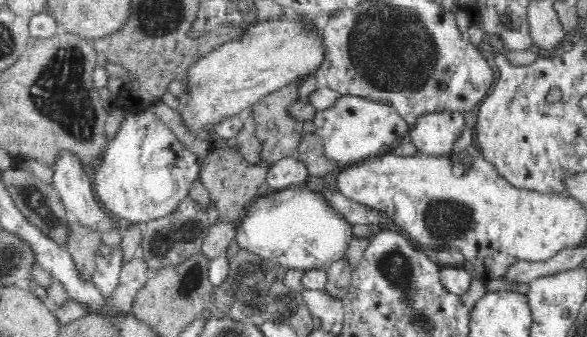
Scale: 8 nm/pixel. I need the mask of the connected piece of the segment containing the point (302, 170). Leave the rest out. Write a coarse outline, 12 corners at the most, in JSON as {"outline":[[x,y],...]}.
{"outline":[[295,155],[268,170],[271,190],[301,187],[308,167]]}

